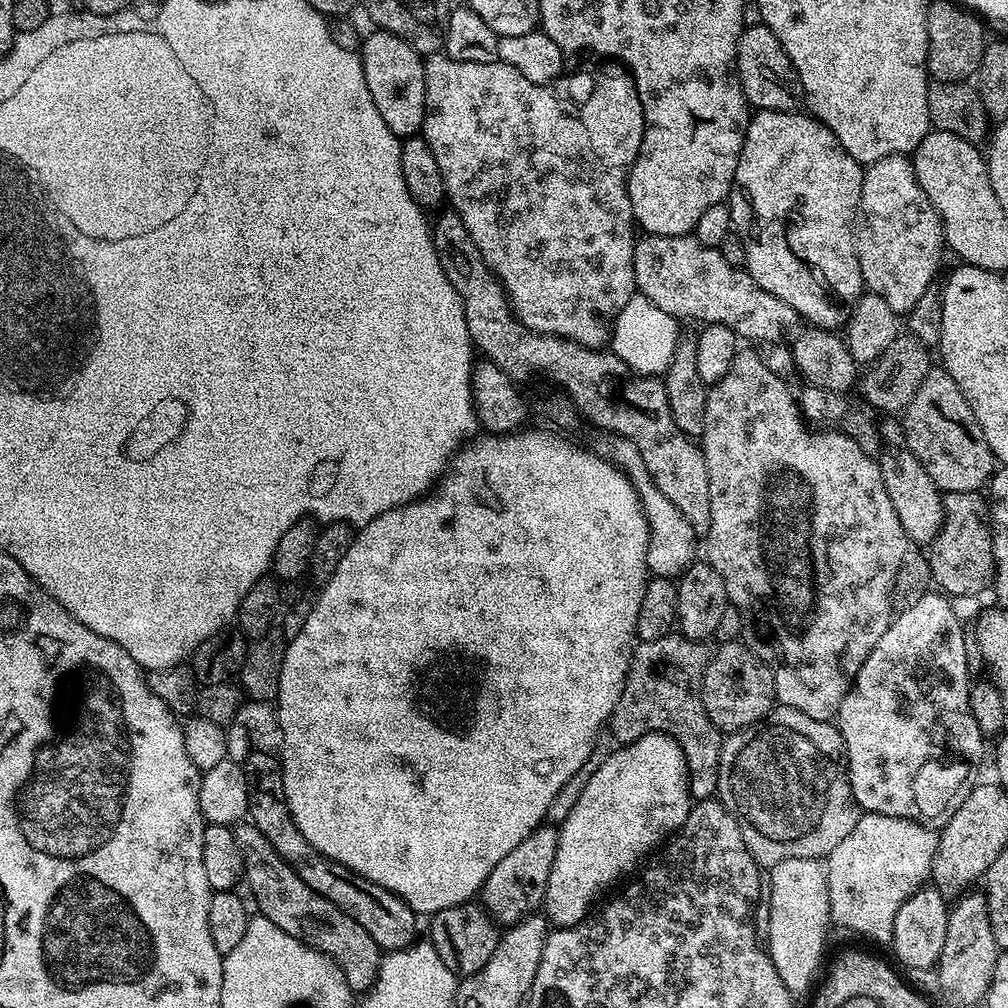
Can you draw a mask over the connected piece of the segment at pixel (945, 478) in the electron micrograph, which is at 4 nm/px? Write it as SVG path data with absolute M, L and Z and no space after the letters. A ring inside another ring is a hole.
M943 370L929 371L902 413L904 443L922 462L932 483L946 492L980 492L991 481L994 457L962 390Z

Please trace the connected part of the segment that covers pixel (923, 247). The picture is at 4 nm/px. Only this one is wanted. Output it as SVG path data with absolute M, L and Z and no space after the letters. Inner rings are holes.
M907 155L878 158L864 168L858 216L856 257L865 289L878 294L890 310L907 314L933 287L932 279L946 253L944 223L926 198Z

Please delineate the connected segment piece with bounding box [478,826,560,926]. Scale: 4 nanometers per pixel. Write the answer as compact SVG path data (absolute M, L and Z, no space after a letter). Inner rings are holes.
M552 826L535 828L486 878L478 893L479 903L485 912L500 926L511 926L535 913L543 905L544 895L550 882L550 870L554 866L554 854L558 854L559 831ZM481 900L481 901L480 901Z

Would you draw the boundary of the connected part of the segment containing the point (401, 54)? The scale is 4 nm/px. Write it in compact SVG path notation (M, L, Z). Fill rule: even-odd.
M372 30L368 37L363 37L358 48L360 65L382 122L390 126L396 136L407 138L417 135L424 127L424 103L426 102L426 78L424 60L419 52L414 51L402 38L383 30Z

